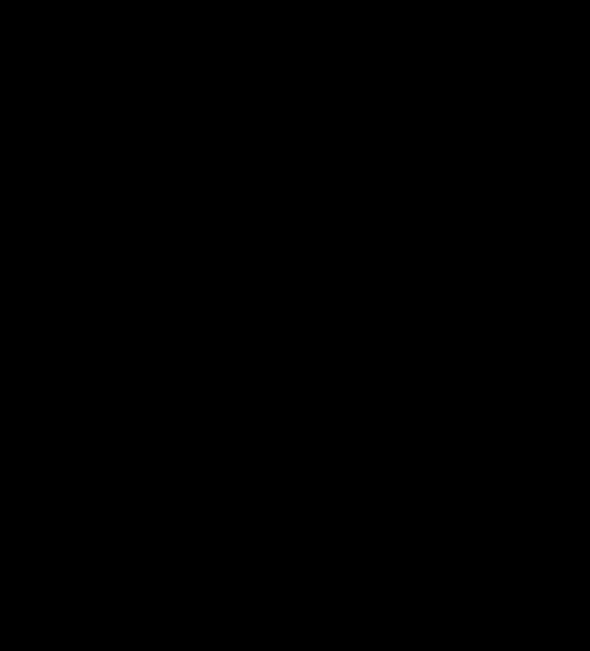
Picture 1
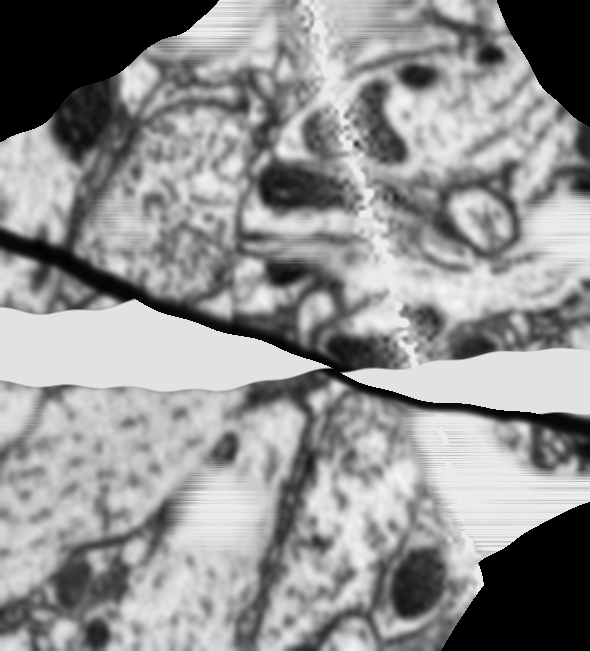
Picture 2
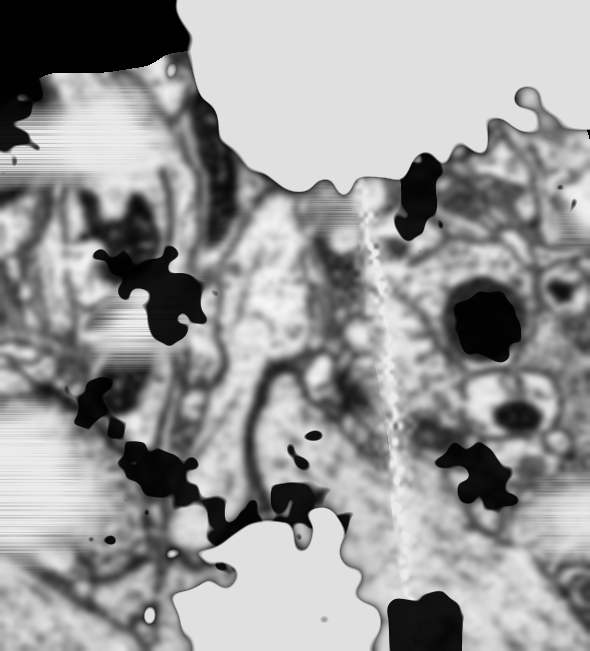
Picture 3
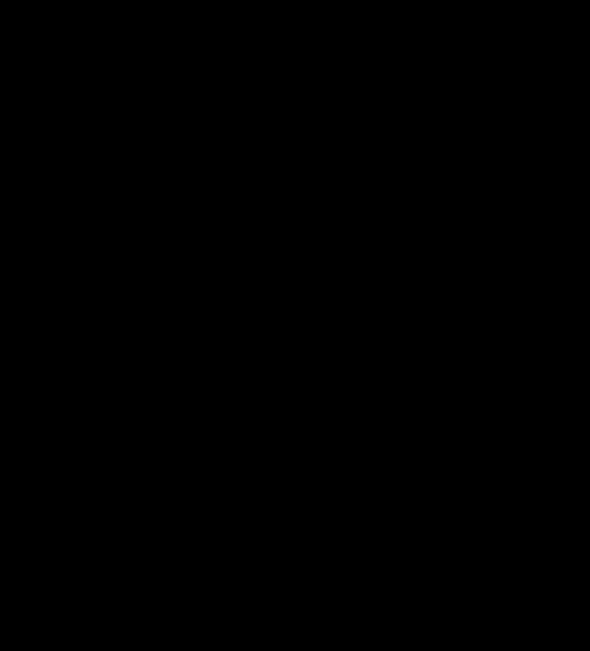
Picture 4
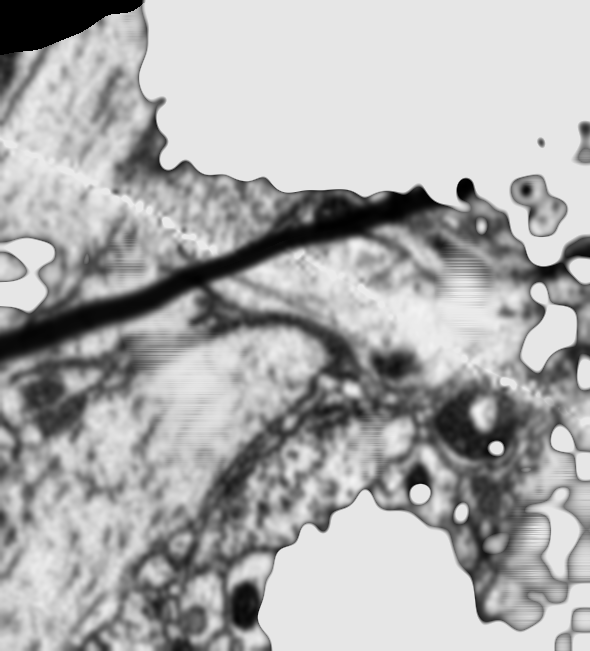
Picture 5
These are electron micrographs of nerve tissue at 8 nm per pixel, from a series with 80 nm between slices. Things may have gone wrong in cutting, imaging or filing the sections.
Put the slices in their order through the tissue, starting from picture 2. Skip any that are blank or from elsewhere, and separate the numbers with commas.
2, 5, 3

